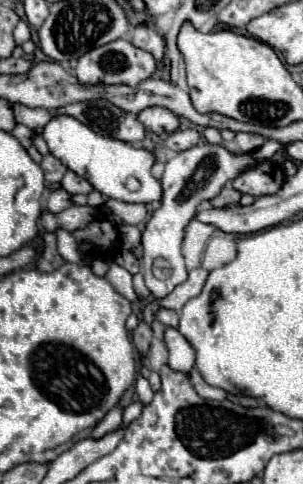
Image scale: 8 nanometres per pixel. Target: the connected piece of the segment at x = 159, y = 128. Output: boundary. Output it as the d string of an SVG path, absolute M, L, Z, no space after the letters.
M146 108L138 114L138 120L154 134L172 134L180 128L180 118L166 108Z

